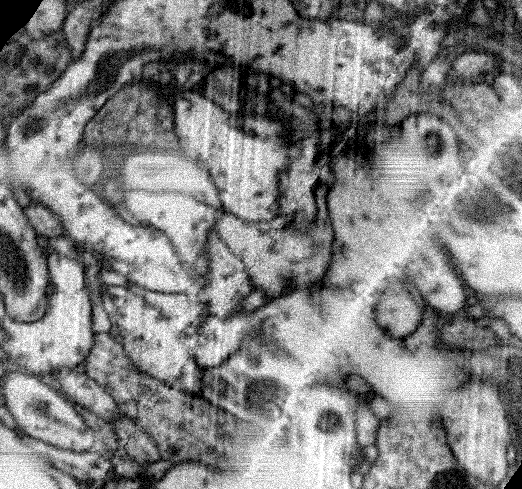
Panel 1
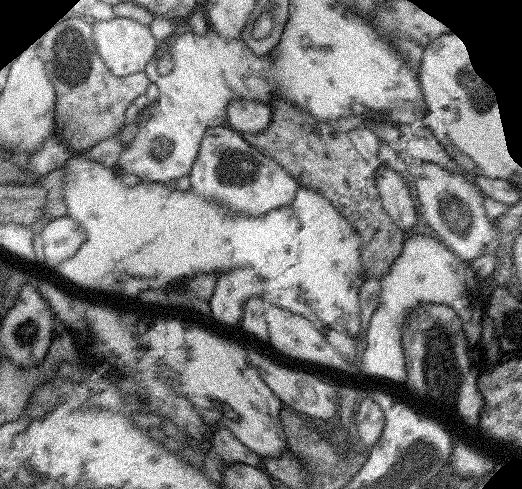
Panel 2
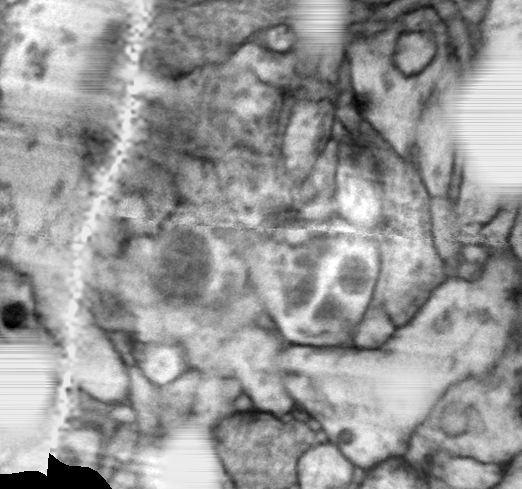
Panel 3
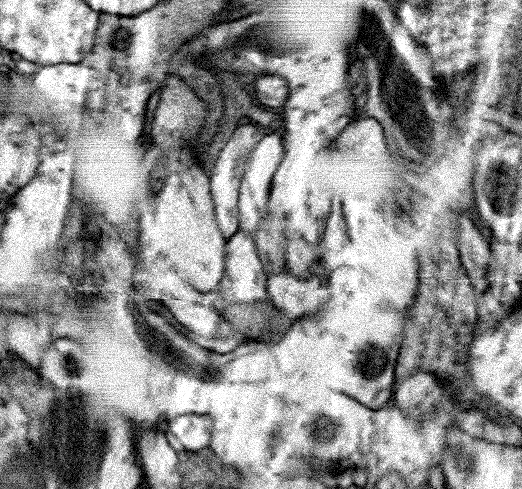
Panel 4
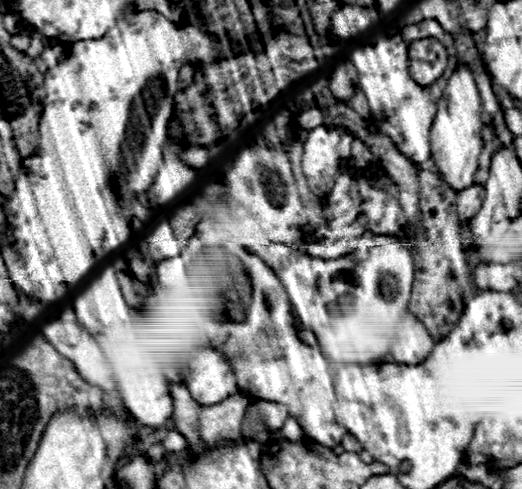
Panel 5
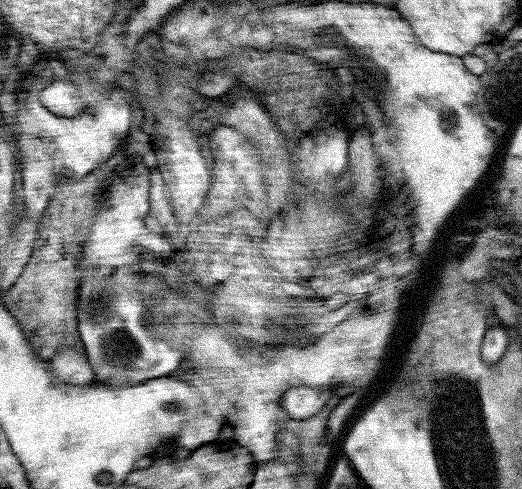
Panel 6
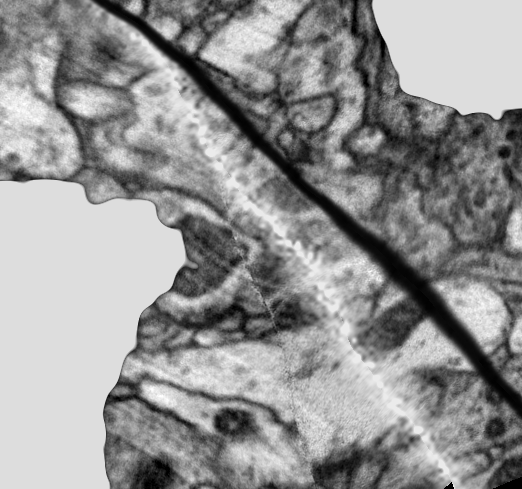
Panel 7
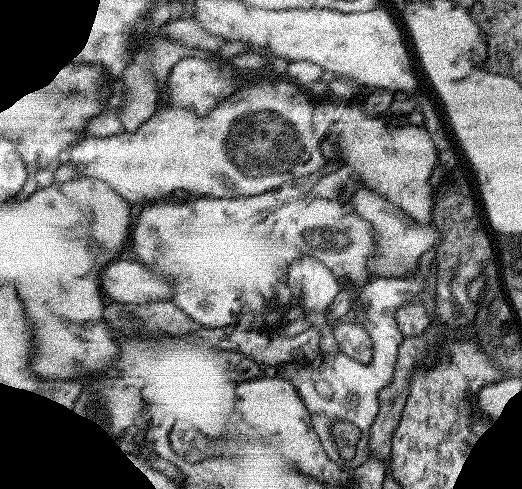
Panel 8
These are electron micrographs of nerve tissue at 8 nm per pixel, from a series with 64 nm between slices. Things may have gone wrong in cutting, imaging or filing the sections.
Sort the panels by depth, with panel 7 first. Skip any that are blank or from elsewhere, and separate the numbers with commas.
7, 8, 5, 3, 6, 1, 2, 4

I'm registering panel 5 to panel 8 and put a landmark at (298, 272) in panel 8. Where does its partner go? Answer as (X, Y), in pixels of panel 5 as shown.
(317, 188)

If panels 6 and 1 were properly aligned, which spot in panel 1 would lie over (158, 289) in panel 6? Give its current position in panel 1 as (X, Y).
(231, 330)

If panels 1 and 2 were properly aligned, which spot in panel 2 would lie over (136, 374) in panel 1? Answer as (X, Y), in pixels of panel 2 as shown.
(352, 227)

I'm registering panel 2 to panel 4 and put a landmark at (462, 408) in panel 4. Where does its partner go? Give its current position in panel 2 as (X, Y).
(262, 62)

